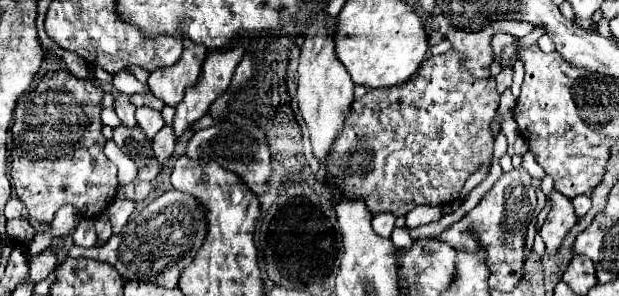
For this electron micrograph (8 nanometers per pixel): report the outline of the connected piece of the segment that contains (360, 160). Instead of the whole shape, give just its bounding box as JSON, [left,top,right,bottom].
[320,49,500,217]

